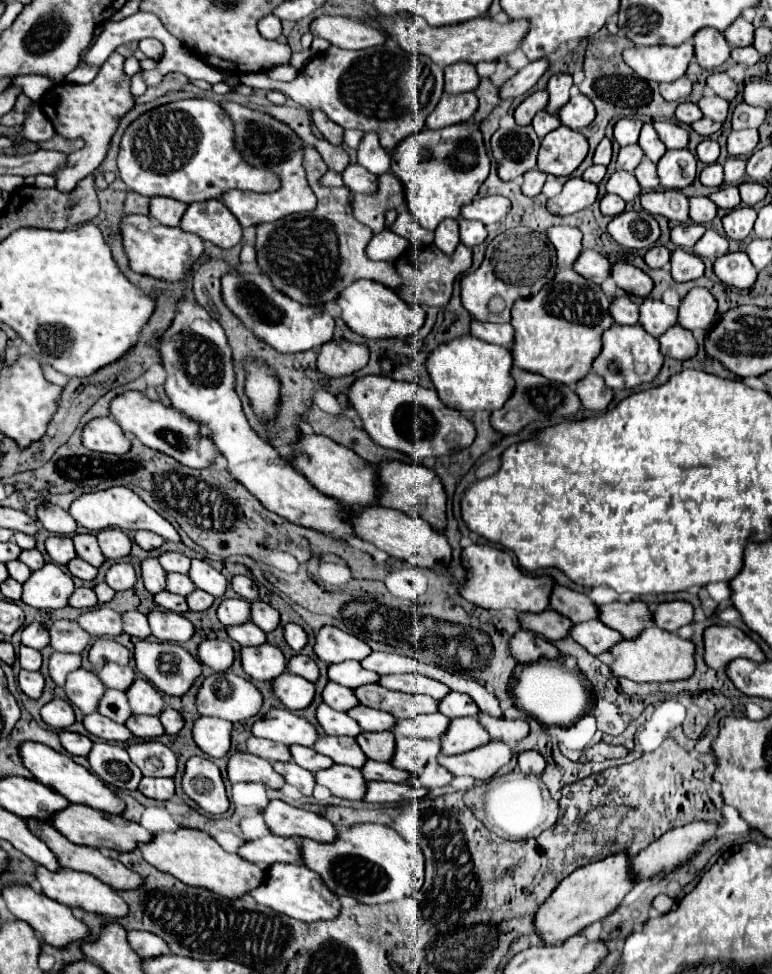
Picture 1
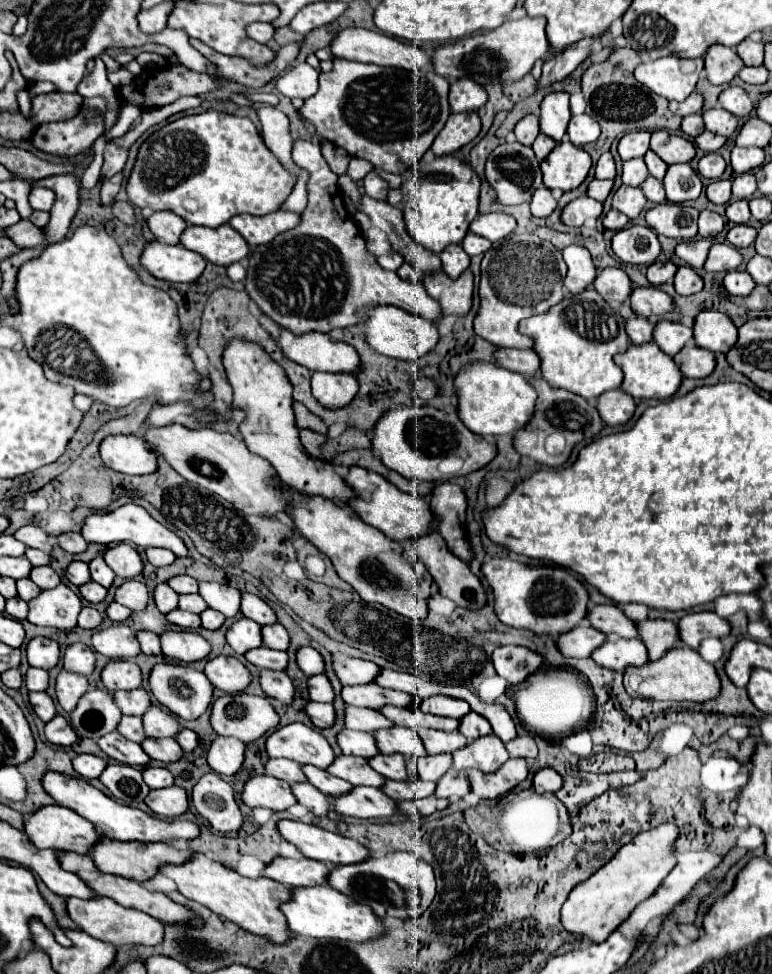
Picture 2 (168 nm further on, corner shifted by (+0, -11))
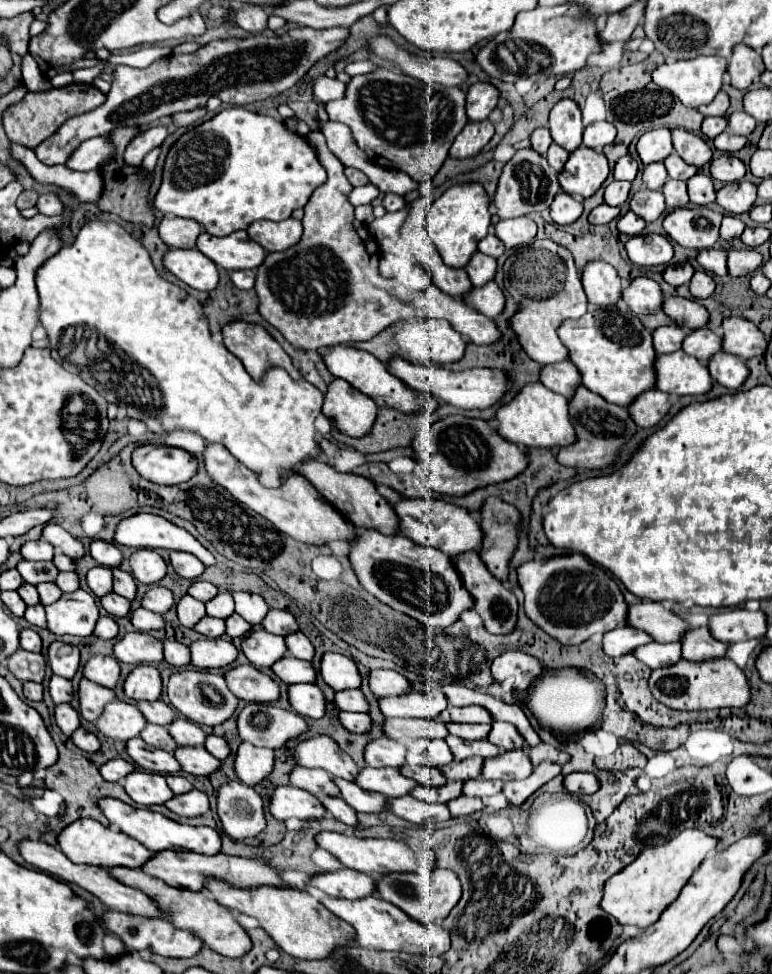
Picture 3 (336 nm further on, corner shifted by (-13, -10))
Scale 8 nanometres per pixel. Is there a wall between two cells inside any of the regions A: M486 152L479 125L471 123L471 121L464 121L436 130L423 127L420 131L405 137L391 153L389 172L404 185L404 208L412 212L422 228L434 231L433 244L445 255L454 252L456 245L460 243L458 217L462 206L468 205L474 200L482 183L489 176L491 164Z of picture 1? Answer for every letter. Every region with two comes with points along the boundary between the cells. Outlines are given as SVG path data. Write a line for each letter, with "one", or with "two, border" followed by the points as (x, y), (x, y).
A: two, border (457, 218), (446, 217), (434, 231)

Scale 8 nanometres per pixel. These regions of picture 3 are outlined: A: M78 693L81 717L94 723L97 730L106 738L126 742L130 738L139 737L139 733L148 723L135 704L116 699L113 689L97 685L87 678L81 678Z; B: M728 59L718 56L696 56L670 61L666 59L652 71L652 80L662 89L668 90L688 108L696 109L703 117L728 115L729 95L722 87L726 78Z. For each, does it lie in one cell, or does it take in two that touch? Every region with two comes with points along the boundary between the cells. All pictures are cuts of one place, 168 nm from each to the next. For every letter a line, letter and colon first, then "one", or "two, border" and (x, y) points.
A: two, border (115, 699), (112, 699), (102, 709), (95, 723)
B: two, border (722, 87), (710, 101), (696, 109)

